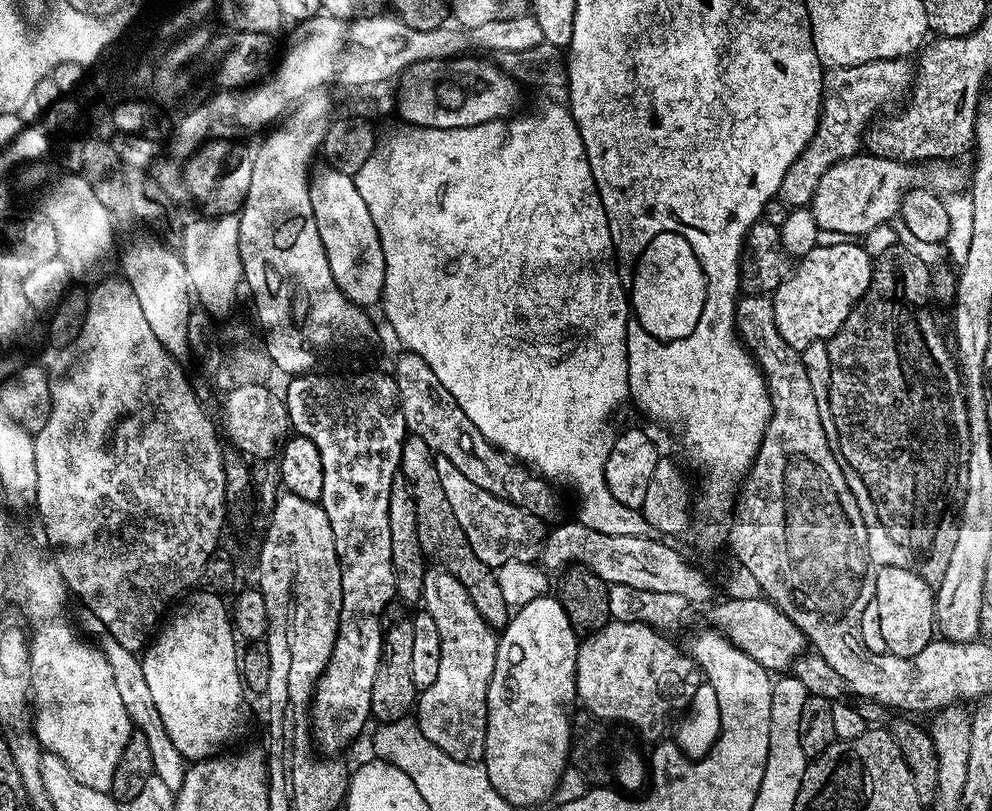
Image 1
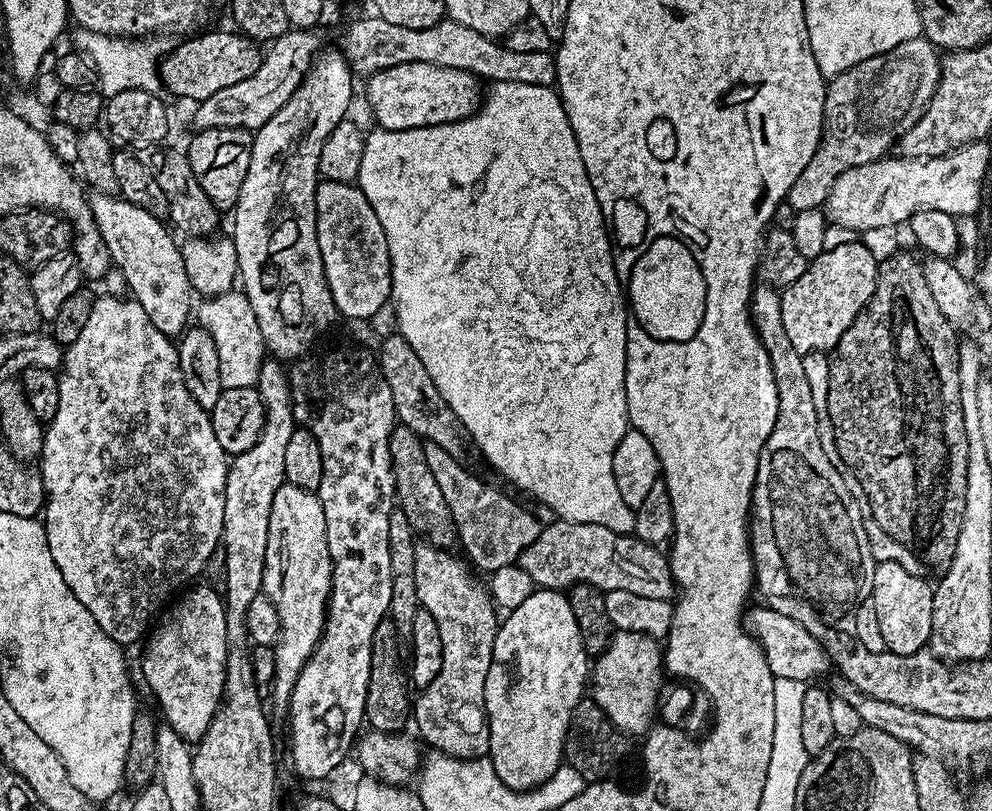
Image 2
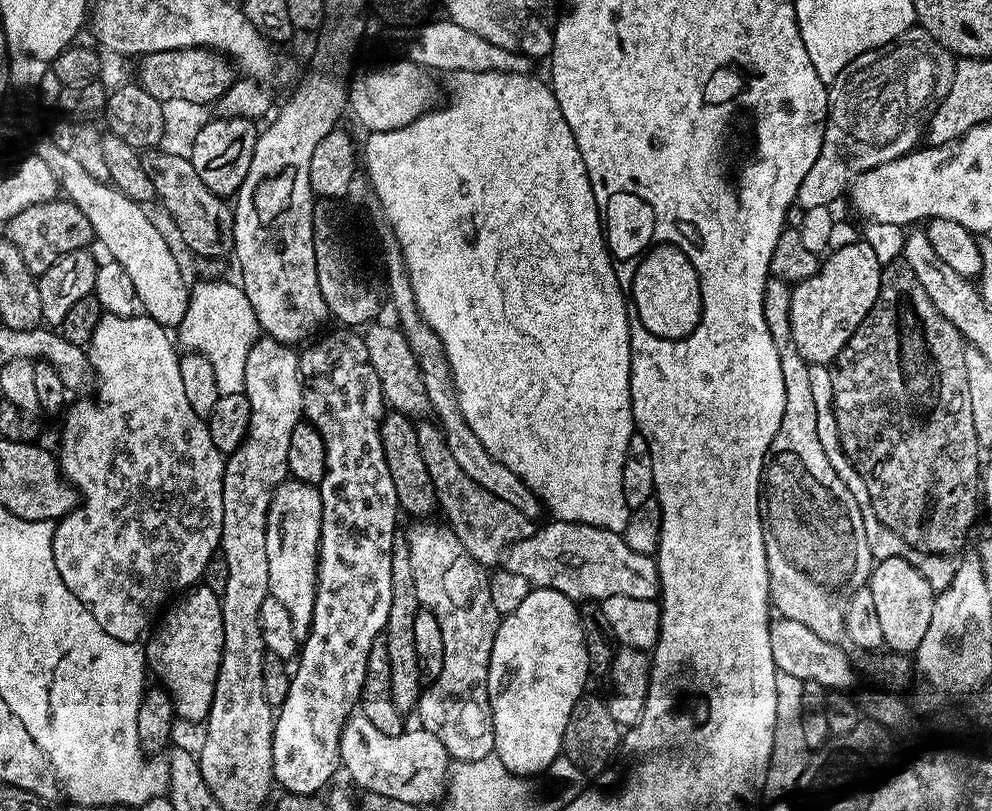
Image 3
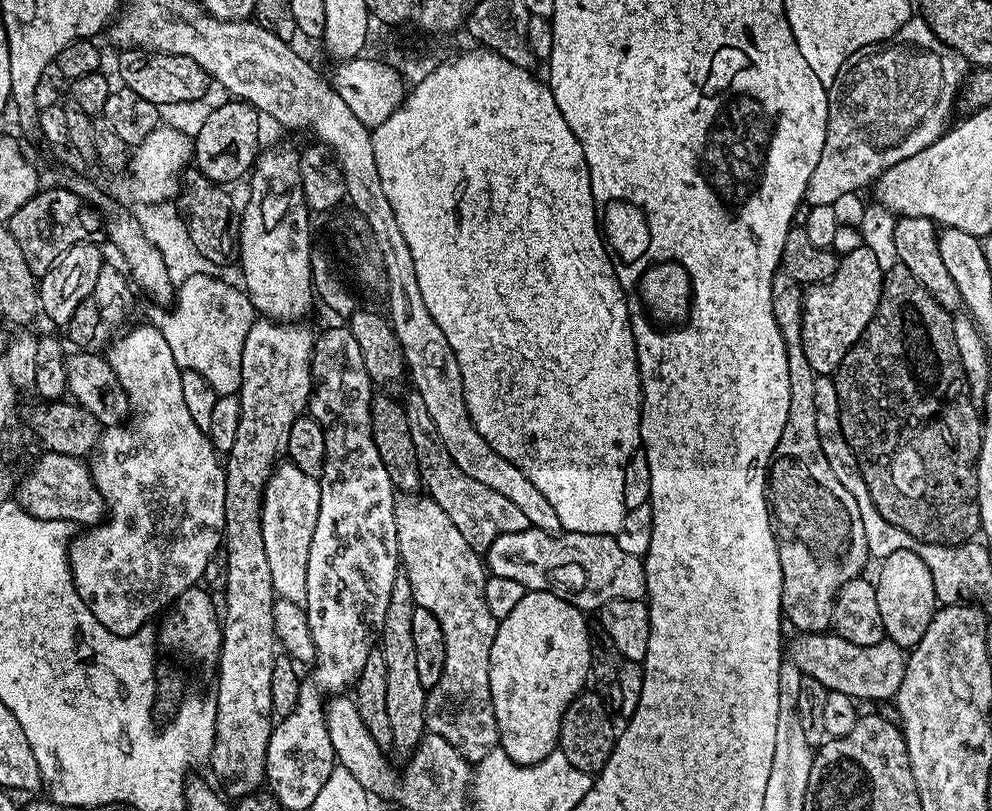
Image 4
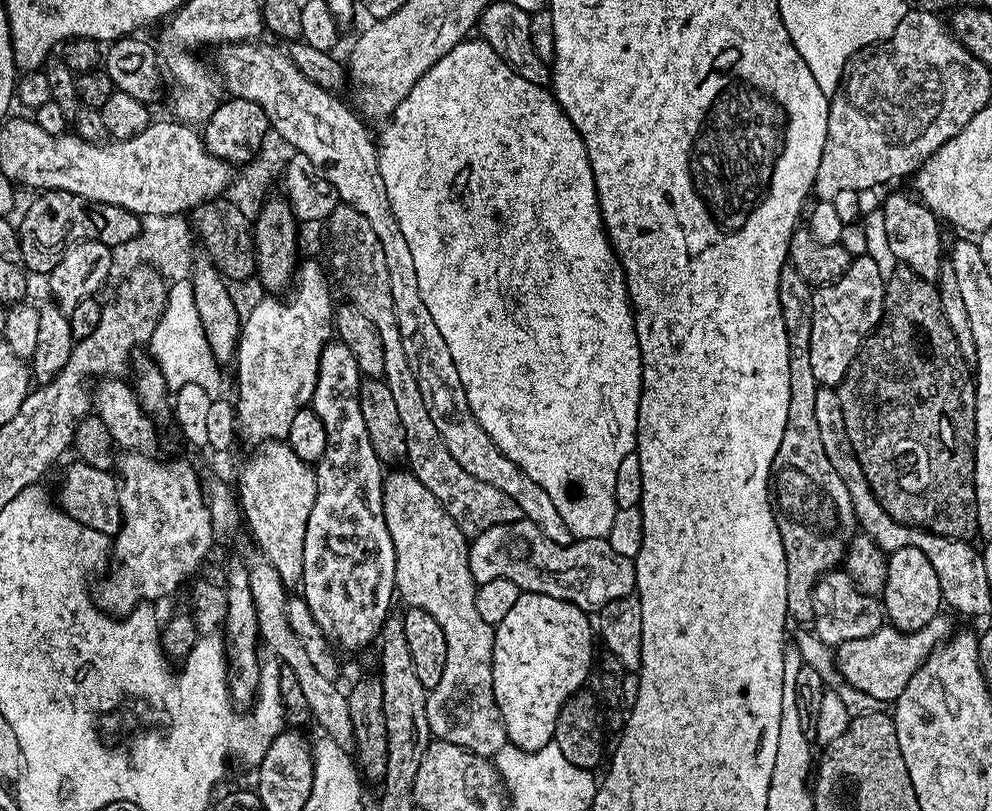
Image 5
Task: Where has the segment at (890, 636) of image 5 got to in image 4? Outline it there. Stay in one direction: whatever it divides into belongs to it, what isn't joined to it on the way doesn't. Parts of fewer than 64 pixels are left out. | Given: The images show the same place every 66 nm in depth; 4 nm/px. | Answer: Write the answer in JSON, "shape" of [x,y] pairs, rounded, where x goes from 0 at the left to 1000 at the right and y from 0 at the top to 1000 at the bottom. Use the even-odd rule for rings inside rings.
{"shape":[[[813,779],[801,785],[803,789],[798,795],[793,795],[792,804],[796,808],[797,818],[804,821],[804,826],[817,836],[825,836],[829,846],[837,853],[853,856],[864,866],[870,863],[895,863],[903,857],[905,846],[909,846],[909,831],[913,818],[912,800],[907,799],[899,789],[892,787],[881,797],[861,797],[861,792],[853,792],[853,787],[842,782],[829,779]]]}

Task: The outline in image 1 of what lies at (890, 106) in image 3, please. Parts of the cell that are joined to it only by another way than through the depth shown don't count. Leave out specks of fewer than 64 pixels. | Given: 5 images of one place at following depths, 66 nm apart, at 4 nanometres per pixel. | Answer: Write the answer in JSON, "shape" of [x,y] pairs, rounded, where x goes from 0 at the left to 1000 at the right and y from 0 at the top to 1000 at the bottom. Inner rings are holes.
{"shape":[[[911,72],[882,74],[865,81],[849,81],[832,88],[831,120],[827,123],[827,149],[823,153],[821,165],[808,185],[808,190],[804,190],[796,210],[792,210],[792,219],[788,219],[788,229],[784,238],[785,247],[795,259],[815,256],[821,234],[829,222],[829,215],[833,215],[837,205],[868,186],[869,174],[884,142],[882,138],[916,112],[921,99],[921,84],[915,78],[916,75]]]}

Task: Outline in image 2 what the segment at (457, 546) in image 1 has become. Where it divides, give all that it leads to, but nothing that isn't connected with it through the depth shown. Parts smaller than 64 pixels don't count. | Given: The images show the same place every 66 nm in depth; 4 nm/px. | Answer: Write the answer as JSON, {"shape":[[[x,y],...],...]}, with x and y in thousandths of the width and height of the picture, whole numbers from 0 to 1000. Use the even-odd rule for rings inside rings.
{"shape":[[[400,522],[396,528],[393,535],[393,570],[399,596],[398,615],[409,634],[415,655],[424,667],[436,671],[440,676],[456,678],[462,671],[458,639],[454,634],[454,624],[450,624],[450,614],[442,600],[442,593],[438,591],[438,584],[429,571],[427,550],[428,544],[407,523]]]}

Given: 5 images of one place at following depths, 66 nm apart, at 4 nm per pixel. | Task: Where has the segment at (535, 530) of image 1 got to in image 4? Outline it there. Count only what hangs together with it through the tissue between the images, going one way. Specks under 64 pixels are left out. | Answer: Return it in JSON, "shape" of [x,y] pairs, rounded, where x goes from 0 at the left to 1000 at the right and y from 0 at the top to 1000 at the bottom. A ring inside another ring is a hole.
{"shape":[[[418,481],[412,482],[412,488],[406,490],[405,497],[409,506],[409,520],[413,520],[413,541],[417,545],[417,560],[421,560],[421,580],[426,605],[434,612],[438,619],[442,619],[446,629],[450,629],[454,644],[462,649],[466,663],[470,663],[476,676],[491,678],[498,663],[534,650],[530,634],[526,634],[526,629],[522,629],[518,619],[513,619],[508,610],[494,604],[494,599],[486,599],[486,594],[481,594],[474,589],[474,584],[466,584],[466,580],[462,580],[458,565],[454,565],[450,556],[450,550],[446,550],[446,540],[442,540],[442,529],[429,506],[429,496],[425,496]]]}

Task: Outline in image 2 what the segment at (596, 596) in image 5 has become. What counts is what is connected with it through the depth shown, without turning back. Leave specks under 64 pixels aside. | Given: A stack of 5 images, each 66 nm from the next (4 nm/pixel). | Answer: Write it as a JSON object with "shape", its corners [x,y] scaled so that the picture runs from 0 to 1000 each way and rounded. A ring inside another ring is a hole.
{"shape":[[[564,639],[549,645],[542,663],[522,692],[524,700],[538,713],[548,727],[569,727],[574,723],[595,720],[606,730],[635,727],[635,732],[647,732],[647,737],[677,740],[682,734],[681,714],[677,711],[675,691],[660,671],[649,671],[640,660],[611,654],[602,646],[580,646]]]}

